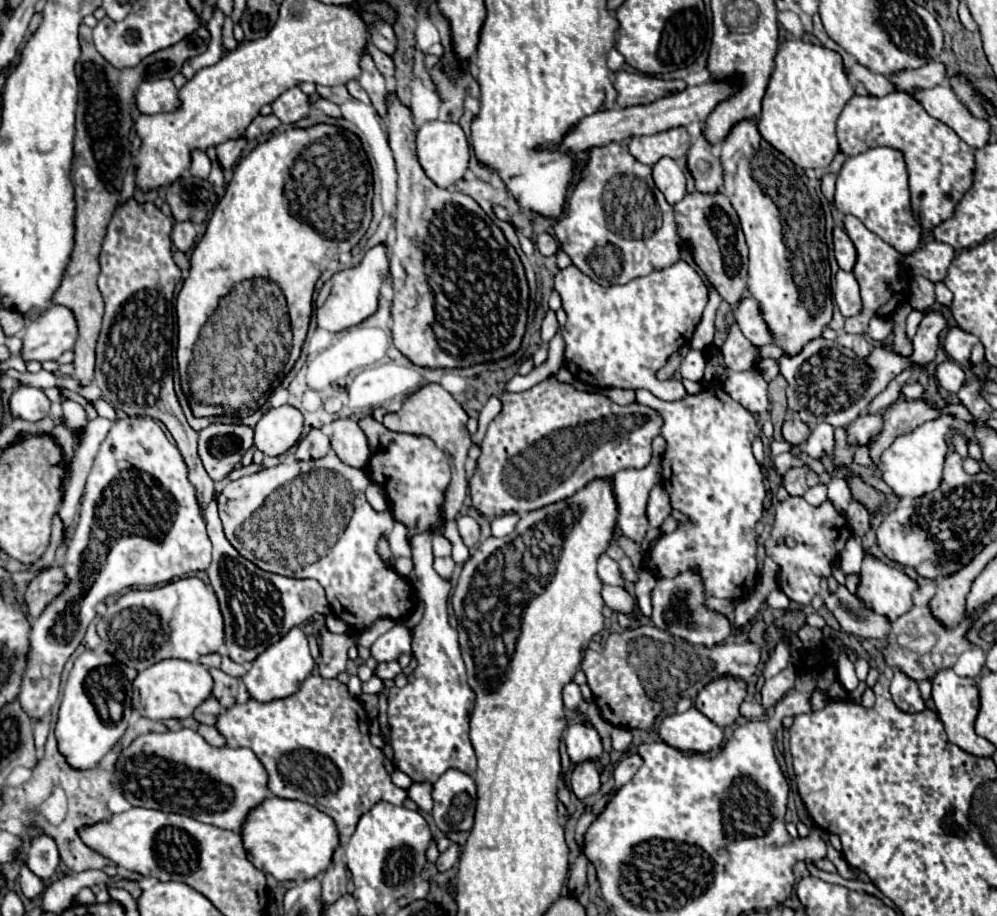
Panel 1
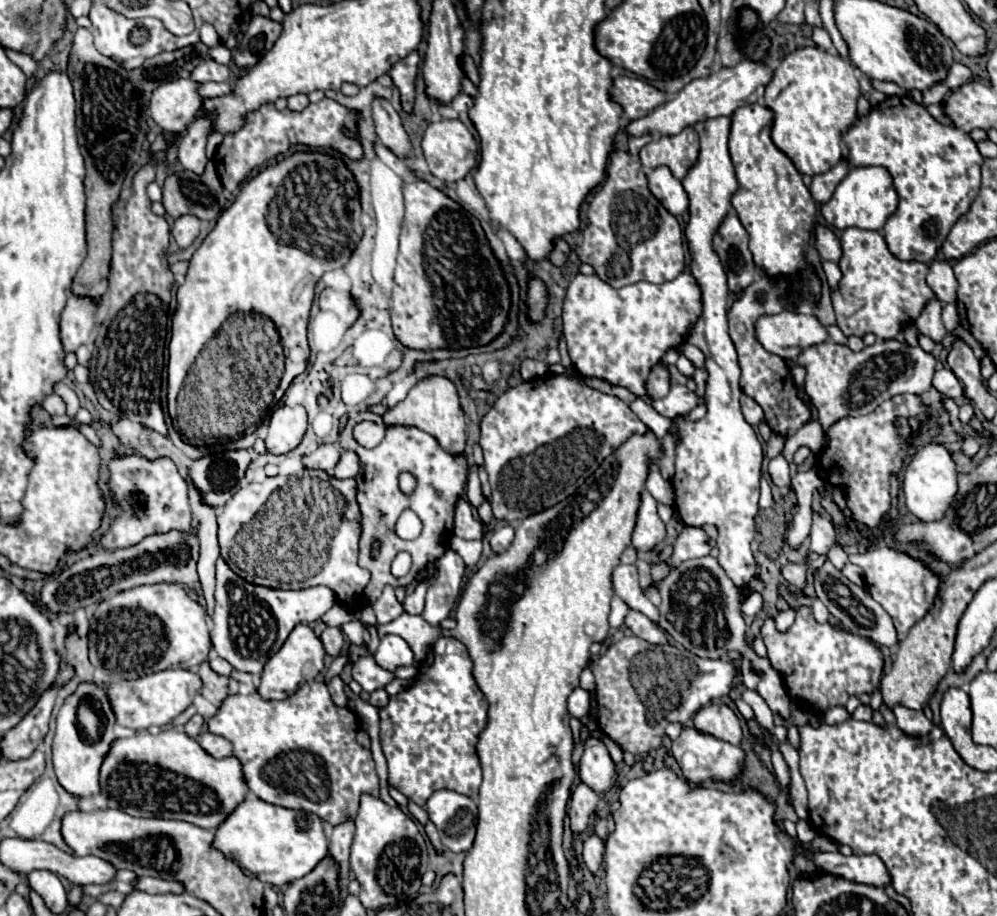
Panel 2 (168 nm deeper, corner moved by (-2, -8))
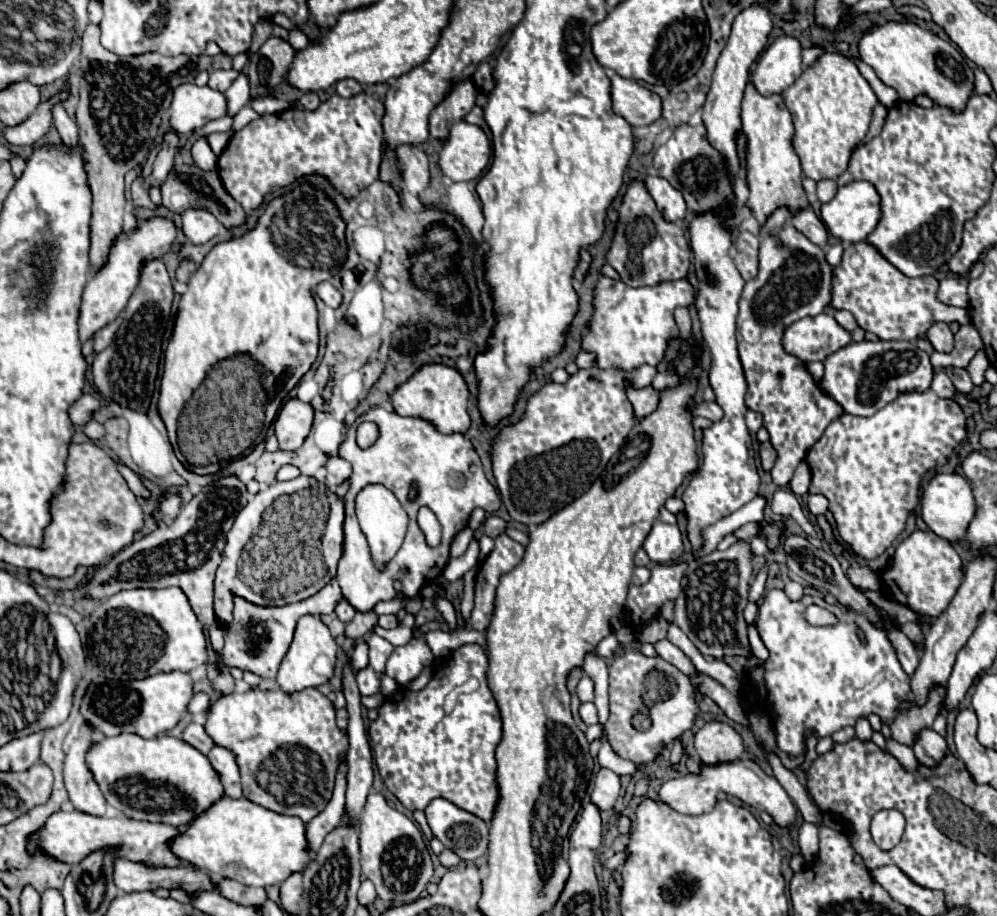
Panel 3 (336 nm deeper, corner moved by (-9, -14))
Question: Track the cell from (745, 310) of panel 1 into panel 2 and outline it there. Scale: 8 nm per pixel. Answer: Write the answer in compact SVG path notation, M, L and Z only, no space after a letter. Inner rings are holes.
M790 310L760 316L754 324L754 336L768 352L780 358L796 358L804 348L828 338L826 328L816 316Z

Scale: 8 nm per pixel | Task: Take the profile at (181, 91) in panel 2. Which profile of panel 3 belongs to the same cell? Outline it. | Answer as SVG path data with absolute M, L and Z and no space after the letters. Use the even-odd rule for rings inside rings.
M183 84L177 88L171 102L171 128L179 134L187 134L205 126L209 120L223 118L227 114L227 98L223 92L209 86Z

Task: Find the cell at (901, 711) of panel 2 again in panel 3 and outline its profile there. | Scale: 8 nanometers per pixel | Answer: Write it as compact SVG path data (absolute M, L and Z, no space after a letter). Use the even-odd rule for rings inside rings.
M927 728L927 730L921 730L921 736L917 736L913 744L913 752L919 764L927 768L935 768L947 754L947 742L935 730Z

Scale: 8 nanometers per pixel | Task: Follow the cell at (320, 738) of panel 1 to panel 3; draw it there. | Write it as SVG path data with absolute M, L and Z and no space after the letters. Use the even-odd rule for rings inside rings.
M305 688L293 694L287 694L283 690L247 690L225 694L209 706L205 732L217 746L227 748L235 754L241 772L243 796L247 800L277 814L297 816L303 822L315 818L329 802L337 766L349 748L347 734L341 732L335 724L335 708L331 700L317 688Z

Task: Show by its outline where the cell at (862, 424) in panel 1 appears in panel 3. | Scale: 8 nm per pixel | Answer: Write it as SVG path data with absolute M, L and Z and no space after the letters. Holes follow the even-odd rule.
M905 392L869 418L843 414L827 426L823 436L805 456L805 462L811 468L809 494L823 494L829 500L829 510L837 522L839 536L859 558L873 560L905 530L909 514L913 514L919 504L919 490L925 474L943 468L965 438L967 422L961 406L951 398L939 398L935 392Z

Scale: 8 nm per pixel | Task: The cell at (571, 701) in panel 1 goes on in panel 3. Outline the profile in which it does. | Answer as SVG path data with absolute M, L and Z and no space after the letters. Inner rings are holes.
M583 702L583 704L579 706L579 716L581 716L581 720L583 720L587 726L599 722L599 718L597 718L597 708L595 708L593 702Z

